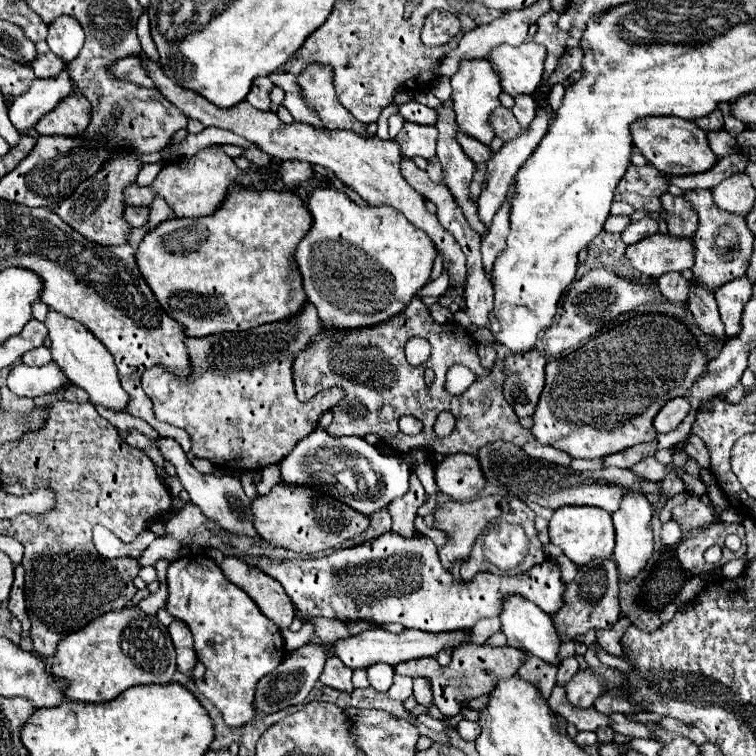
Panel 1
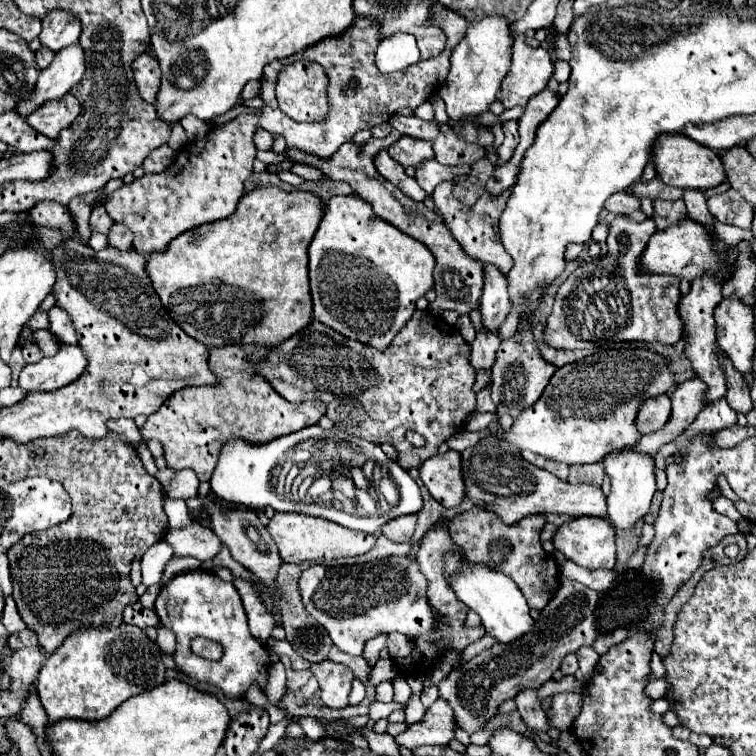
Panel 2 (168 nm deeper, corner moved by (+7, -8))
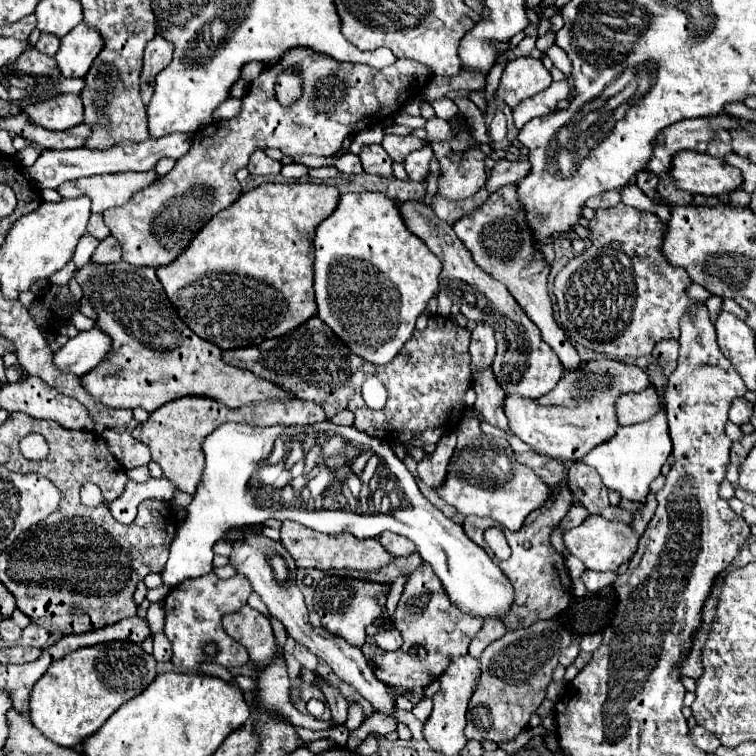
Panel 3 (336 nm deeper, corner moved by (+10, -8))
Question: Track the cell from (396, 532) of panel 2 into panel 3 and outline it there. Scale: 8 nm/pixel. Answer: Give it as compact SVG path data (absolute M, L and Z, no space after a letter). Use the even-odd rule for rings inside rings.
M382 532L378 536L380 544L392 554L392 556L406 556L410 552L416 550L416 546L412 544L412 540L408 540L406 536L400 536L400 534L394 534L394 532Z

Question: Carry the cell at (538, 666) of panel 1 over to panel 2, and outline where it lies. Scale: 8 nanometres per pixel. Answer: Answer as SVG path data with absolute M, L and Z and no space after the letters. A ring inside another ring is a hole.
M527 688L523 692L519 692L515 696L515 704L517 704L517 712L521 714L523 722L527 724L527 728L531 732L541 732L541 730L549 730L549 722L547 716L537 700L537 690Z

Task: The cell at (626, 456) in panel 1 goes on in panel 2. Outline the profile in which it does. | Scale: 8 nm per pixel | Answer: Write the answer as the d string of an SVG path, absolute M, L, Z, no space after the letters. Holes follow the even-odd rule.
M691 378L683 384L679 384L675 388L675 392L669 394L669 398L673 402L673 412L671 412L671 418L669 418L667 426L663 426L659 432L643 436L635 444L635 450L647 452L647 454L653 456L663 444L673 442L697 418L697 414L703 410L703 406L705 406L703 394L705 394L705 384L701 380Z

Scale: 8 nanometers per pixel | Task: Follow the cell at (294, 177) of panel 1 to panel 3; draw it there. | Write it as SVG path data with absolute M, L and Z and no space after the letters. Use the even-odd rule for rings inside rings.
M324 166L324 168L310 168L308 170L308 176L314 178L314 180L328 180L328 178L334 178L338 174L336 168L332 166Z

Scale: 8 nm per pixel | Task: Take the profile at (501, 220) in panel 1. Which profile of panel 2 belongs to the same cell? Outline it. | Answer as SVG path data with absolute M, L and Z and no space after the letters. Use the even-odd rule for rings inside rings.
M485 264L485 288L481 298L481 320L489 332L499 332L499 326L509 314L507 280L497 266Z

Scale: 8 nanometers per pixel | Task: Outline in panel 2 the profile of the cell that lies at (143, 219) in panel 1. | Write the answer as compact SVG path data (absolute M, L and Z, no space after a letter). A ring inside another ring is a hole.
M113 224L113 228L111 228L111 232L107 234L107 238L109 238L109 246L111 246L111 248L117 248L117 250L121 250L121 252L131 250L131 240L133 240L133 236L131 236L131 232L129 232L127 226L123 226L123 224Z

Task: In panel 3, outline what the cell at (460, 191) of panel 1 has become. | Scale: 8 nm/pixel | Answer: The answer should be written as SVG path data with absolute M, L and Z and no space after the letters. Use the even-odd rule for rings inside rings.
M510 184L500 188L496 194L490 194L488 202L472 210L472 214L456 220L452 228L466 250L472 254L474 262L508 288L528 318L540 328L544 342L548 342L550 348L558 354L564 368L578 368L582 360L578 358L574 346L566 340L564 330L552 318L552 304L546 290L550 266L546 266L540 252L532 252L532 232L528 232L528 226L524 224L524 212L520 212L520 202L516 200L516 188Z

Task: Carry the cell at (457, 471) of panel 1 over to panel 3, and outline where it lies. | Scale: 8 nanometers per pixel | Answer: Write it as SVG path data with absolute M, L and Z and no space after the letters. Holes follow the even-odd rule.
M448 432L448 434L444 434L440 438L440 442L434 448L434 452L426 454L418 462L418 476L420 476L420 480L426 486L438 490L444 484L446 472L448 472L448 464L450 464L454 448L456 448L456 434Z

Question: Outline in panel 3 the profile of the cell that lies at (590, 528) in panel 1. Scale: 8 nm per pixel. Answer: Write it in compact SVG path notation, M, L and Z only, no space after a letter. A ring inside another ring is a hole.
M588 516L580 526L564 534L564 546L572 556L580 558L588 570L606 572L606 570L618 570L622 562L628 562L632 558L638 546L638 538L640 536L626 522L612 522L604 520L602 516Z

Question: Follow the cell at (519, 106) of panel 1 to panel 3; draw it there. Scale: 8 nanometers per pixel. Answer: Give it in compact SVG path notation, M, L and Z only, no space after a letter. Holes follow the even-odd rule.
M500 158L496 160L496 166L490 172L490 178L486 182L488 192L496 192L500 186L506 184L516 184L518 180L522 180L526 174L530 172L530 164L528 160L508 160L508 158Z

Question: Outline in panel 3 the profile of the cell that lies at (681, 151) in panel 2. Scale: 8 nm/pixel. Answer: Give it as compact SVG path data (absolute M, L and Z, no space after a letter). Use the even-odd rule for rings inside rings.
M684 150L672 158L670 176L676 188L704 196L728 194L742 186L742 174L738 168L694 150Z

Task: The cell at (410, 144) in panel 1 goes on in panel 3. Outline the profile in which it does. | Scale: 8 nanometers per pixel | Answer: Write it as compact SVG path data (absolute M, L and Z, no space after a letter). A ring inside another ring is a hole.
M386 134L384 140L382 140L382 146L384 146L384 150L388 152L388 156L394 162L402 164L404 158L410 152L420 150L422 146L426 146L426 142L420 140L420 138L416 138L416 136L394 136L394 134Z

